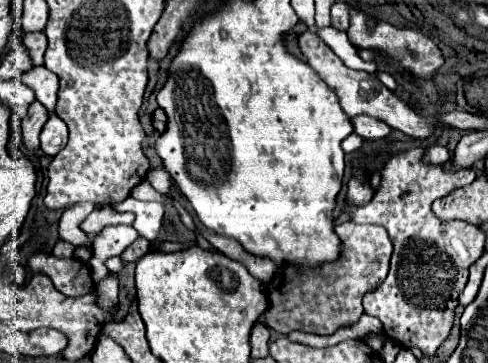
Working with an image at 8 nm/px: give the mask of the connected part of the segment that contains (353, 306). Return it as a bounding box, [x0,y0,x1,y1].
[264,221,392,335]

